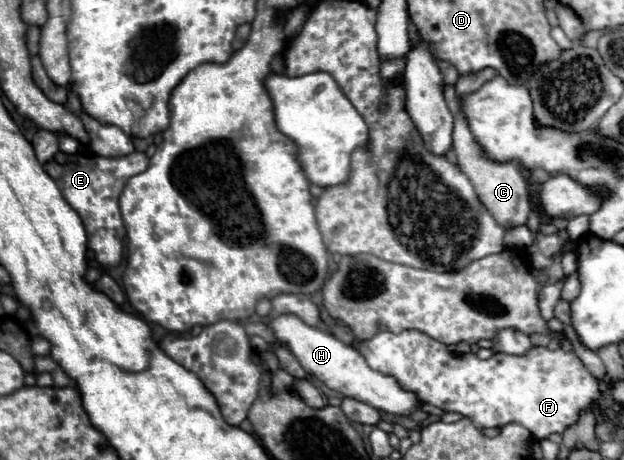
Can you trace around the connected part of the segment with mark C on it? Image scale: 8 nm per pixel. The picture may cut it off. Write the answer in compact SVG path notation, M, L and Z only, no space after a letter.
M446 86L444 94L446 94L446 102L448 102L448 106L450 106L452 114L454 114L452 146L454 146L456 156L458 156L458 166L470 178L470 182L472 182L478 198L480 198L480 202L490 210L490 214L494 214L498 224L502 224L504 228L526 224L528 212L530 212L530 196L528 196L526 178L520 172L520 166L516 162L496 162L496 160L490 160L486 156L484 148L476 142L474 134L468 128L468 122L466 122L464 110L462 110L462 96L456 94L454 86Z

